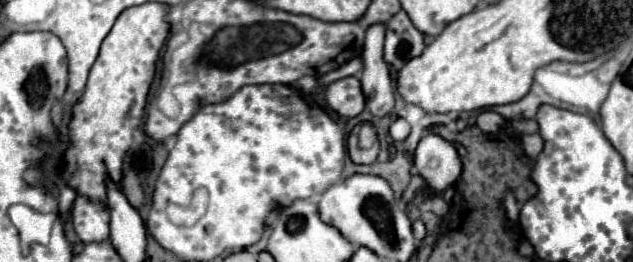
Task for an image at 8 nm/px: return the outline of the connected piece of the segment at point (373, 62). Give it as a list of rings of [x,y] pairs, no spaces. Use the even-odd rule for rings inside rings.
[[[374,23],[368,27],[362,51],[364,71],[360,77],[366,95],[366,107],[378,117],[388,115],[396,101],[392,89],[392,75],[384,59],[384,33],[386,27],[382,23]]]

